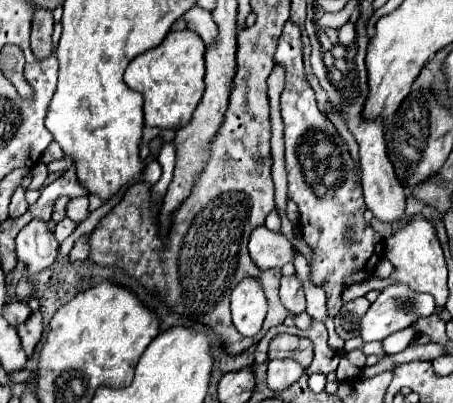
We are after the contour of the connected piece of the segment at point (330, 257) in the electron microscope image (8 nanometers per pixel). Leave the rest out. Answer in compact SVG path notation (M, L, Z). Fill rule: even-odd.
M291 20L285 22L283 32L275 50L275 64L285 68L285 88L281 92L281 116L285 124L285 162L289 176L289 200L299 206L299 222L303 240L313 248L311 280L325 288L327 292L328 344L337 351L343 350L344 340L335 330L333 319L339 312L343 300L341 292L355 284L363 282L373 274L373 268L383 254L383 238L373 232L365 222L363 214L367 210L363 202L361 186L355 184L355 162L349 156L349 150L331 124L325 118L315 102L315 92L309 86L303 72L303 44L301 30ZM353 228L353 238L345 236L345 230Z

